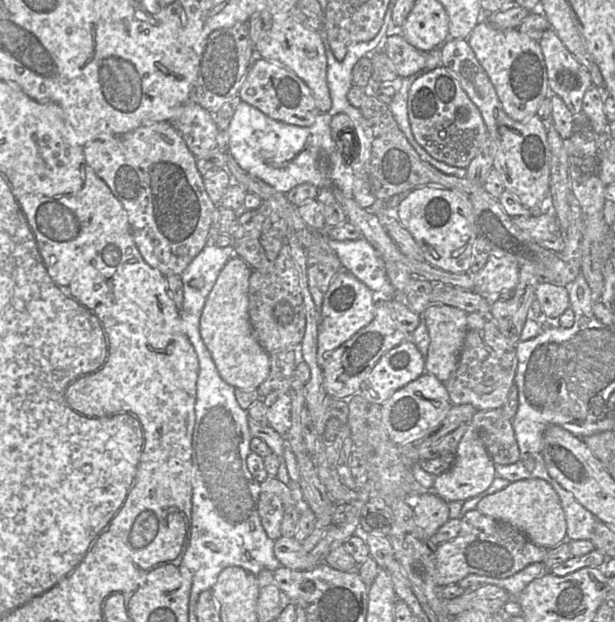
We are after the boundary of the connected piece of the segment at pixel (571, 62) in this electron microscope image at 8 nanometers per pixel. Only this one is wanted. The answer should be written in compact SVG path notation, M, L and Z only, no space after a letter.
M547 29L539 40L544 56L550 94L559 96L573 115L582 112L582 102L586 91L593 86L590 73L564 46L553 29Z

